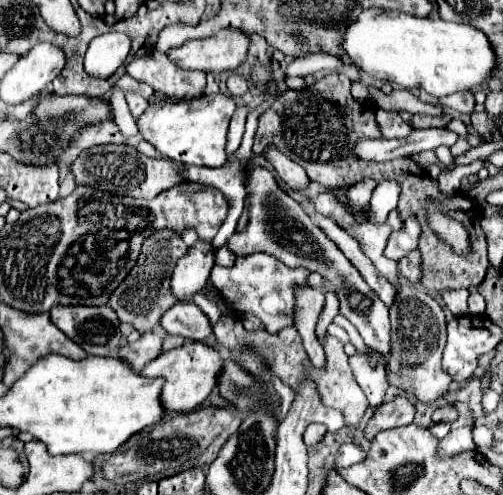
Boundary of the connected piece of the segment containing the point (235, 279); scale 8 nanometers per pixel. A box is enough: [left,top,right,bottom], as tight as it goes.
[210,253,308,333]

